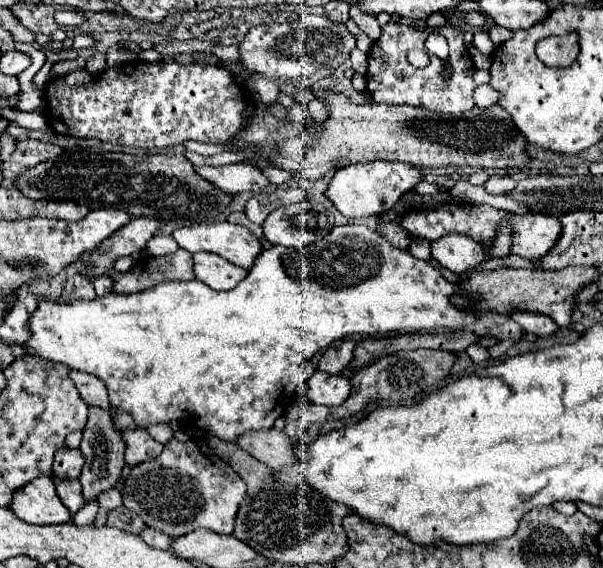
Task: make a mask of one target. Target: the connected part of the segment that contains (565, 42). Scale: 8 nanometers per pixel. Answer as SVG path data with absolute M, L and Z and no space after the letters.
M570 31L566 35L550 35L536 43L538 59L548 67L568 67L580 53L578 33Z

